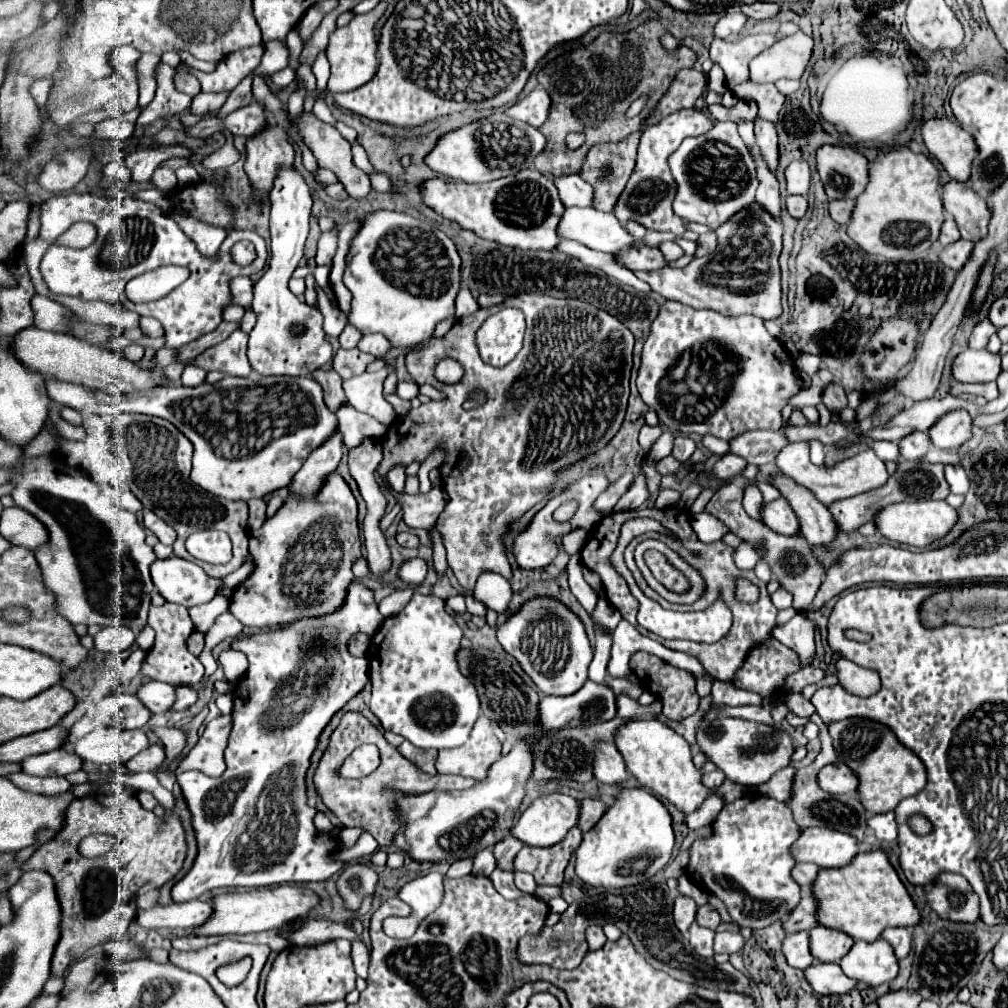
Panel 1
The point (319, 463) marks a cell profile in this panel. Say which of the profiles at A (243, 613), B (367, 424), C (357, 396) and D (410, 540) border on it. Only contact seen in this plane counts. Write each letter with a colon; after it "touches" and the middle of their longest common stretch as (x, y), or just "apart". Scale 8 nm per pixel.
A: touches (319, 489)
B: touches (342, 437)
C: apart
D: apart

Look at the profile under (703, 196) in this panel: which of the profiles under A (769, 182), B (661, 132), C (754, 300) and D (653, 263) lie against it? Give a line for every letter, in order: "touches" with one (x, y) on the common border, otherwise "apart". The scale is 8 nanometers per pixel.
A: touches (756, 176)
B: touches (674, 178)
C: touches (735, 214)
D: apart

